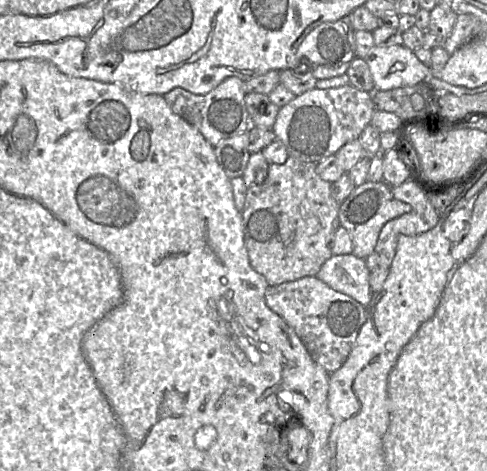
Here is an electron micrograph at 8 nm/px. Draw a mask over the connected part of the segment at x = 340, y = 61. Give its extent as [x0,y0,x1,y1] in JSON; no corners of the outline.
[288,16,355,80]

